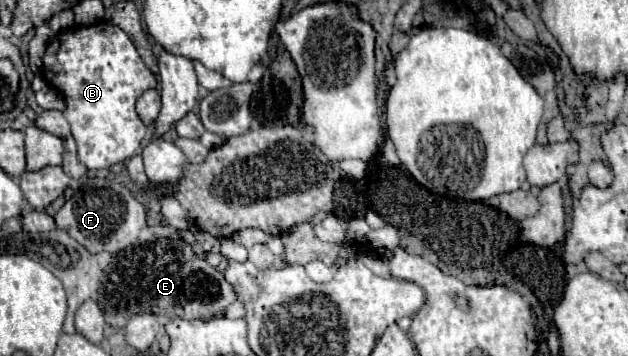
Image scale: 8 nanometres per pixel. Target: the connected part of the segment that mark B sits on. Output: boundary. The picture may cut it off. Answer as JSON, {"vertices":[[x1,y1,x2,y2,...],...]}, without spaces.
{"vertices":[[100,21,90,27,60,31,46,49,42,75,62,93,66,101,64,115,78,145,78,159,90,171,124,163,142,151,148,127,136,115,136,99,156,87,156,77,120,27]]}

